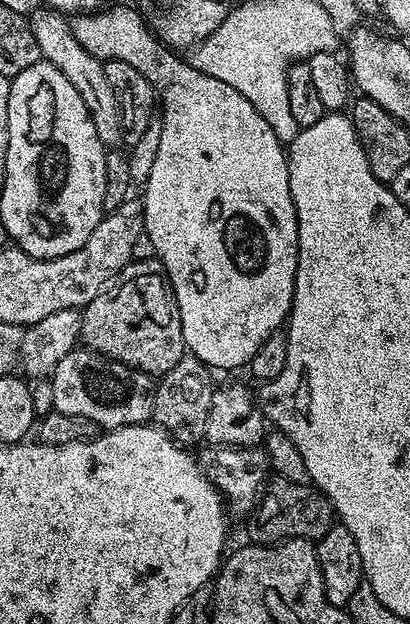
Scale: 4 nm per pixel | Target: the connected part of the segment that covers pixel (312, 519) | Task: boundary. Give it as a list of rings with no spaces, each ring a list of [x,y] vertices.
[[[281,478],[267,483],[261,500],[258,501],[256,517],[258,525],[254,528],[253,543],[277,544],[280,540],[290,540],[294,536],[303,536],[305,540],[319,541],[335,523],[334,505],[310,484],[297,484]]]

